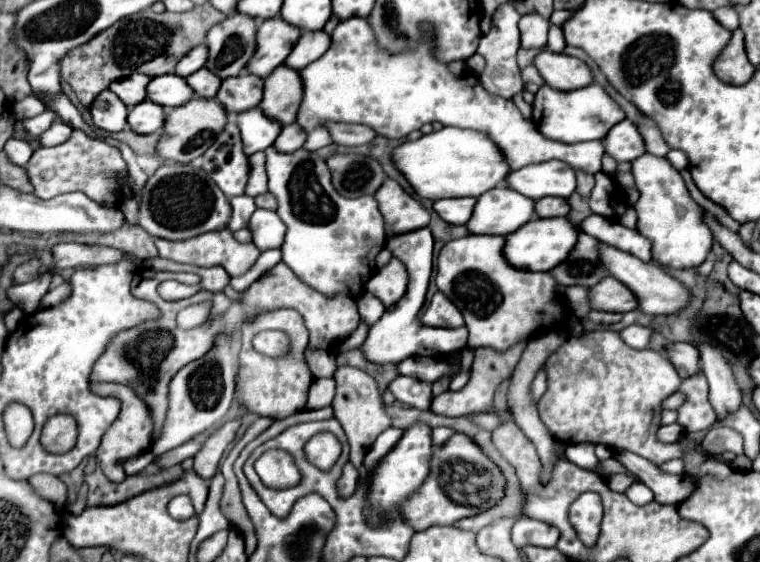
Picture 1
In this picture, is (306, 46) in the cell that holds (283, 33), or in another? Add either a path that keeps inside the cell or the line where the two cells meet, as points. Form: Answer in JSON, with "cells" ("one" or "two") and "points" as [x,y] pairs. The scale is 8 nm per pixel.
{"cells":"two","points":[[284,64],[284,62],[287,60],[287,57],[291,54],[291,51],[293,50],[295,43],[297,43],[299,37],[301,37],[302,32]]}

